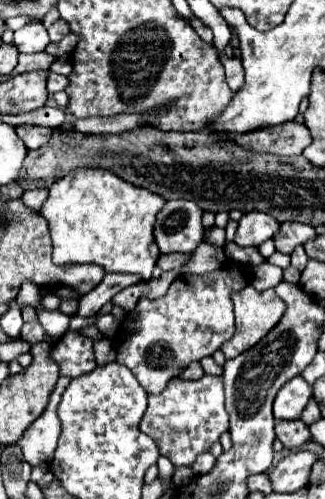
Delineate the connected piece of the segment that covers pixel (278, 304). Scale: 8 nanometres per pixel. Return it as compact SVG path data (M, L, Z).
M251 283L233 293L233 303L235 303L235 335L221 345L221 351L225 355L225 359L233 359L237 355L241 355L243 351L251 349L253 345L257 345L283 317L285 313L285 303L277 297L277 293L273 289L267 289L267 291L257 291Z

